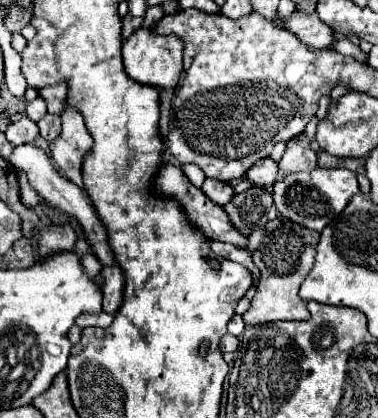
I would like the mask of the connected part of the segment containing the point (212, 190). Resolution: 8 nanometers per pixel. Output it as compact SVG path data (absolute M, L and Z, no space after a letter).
M205 179L201 191L221 207L233 199L233 189L227 183L217 183L215 179Z

